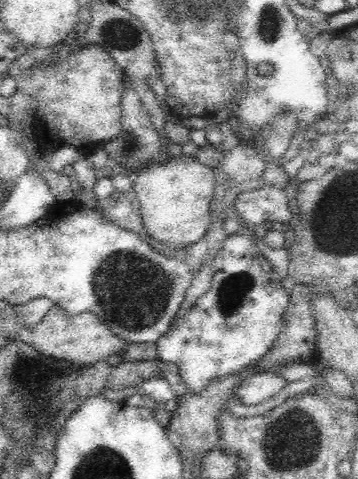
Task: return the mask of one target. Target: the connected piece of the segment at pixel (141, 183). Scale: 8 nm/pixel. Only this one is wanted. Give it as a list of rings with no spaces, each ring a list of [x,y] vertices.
[[[182,154],[165,163],[155,163],[133,175],[134,192],[146,234],[151,241],[169,243],[175,249],[186,249],[200,241],[210,227],[211,202],[215,192],[213,166]]]

